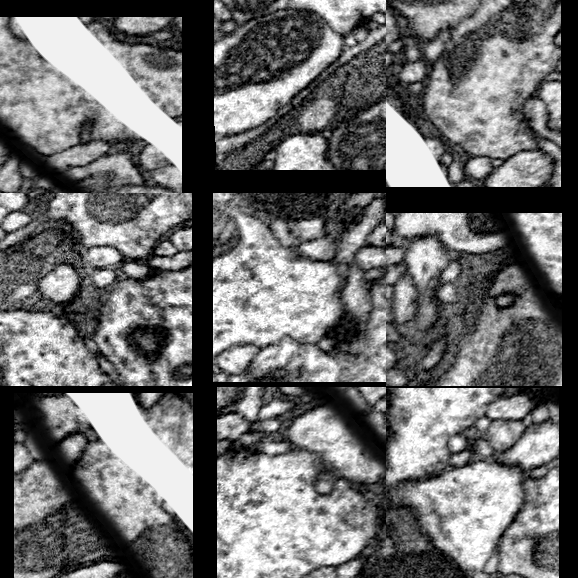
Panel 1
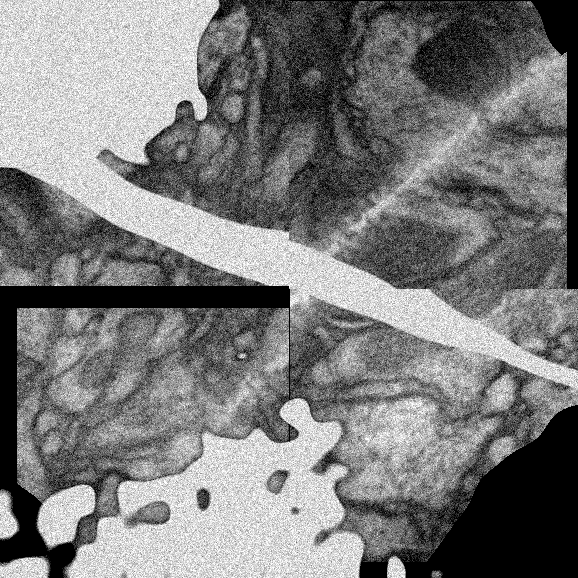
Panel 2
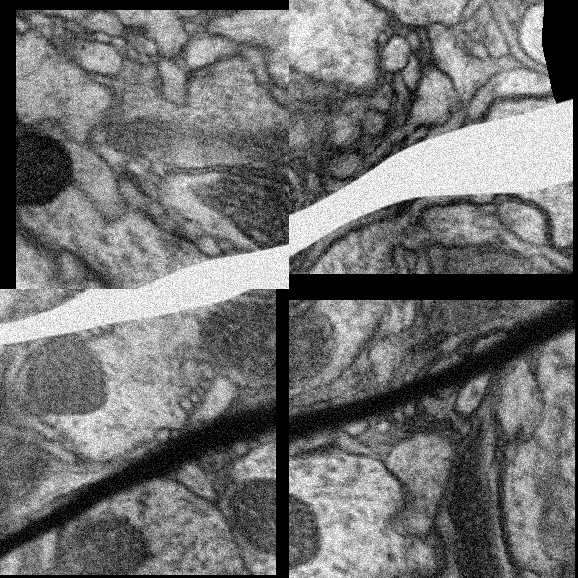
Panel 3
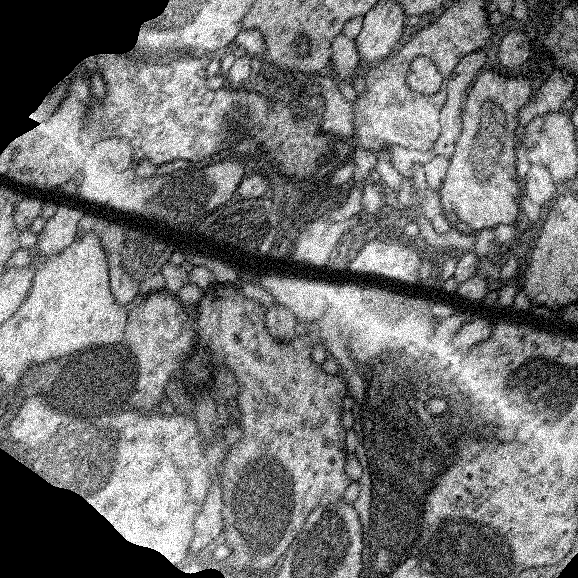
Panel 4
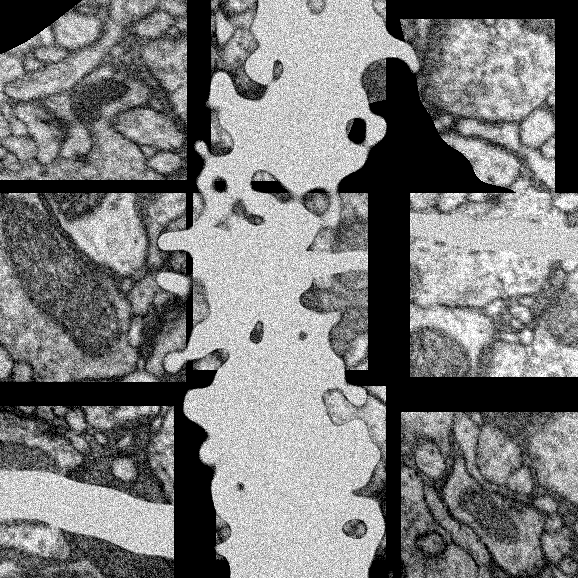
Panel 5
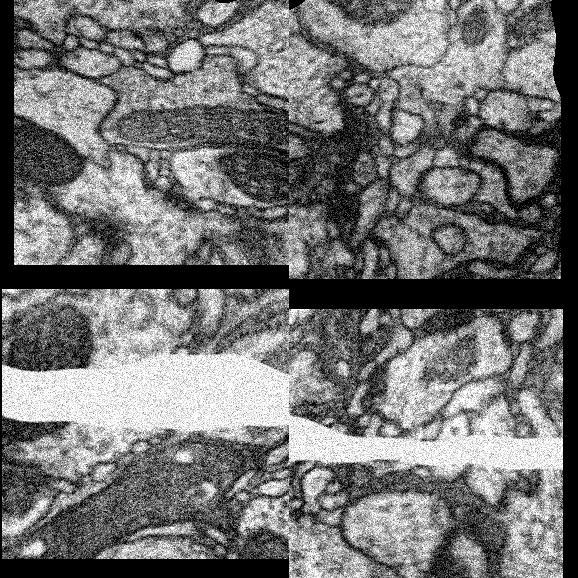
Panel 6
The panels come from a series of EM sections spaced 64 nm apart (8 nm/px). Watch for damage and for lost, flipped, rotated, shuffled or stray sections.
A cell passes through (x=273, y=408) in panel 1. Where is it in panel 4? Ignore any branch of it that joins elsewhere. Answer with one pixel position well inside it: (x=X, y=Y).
(x=509, y=271)

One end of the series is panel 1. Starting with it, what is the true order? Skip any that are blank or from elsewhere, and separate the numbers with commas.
1, 5, 4, 6, 2, 3

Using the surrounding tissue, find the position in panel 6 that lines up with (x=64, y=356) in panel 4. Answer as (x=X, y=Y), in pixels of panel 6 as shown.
(x=36, y=122)

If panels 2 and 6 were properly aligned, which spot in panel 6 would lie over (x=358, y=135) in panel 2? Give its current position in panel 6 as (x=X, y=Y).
(x=194, y=321)

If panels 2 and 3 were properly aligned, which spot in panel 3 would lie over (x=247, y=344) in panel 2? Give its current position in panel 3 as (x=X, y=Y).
(x=388, y=319)

